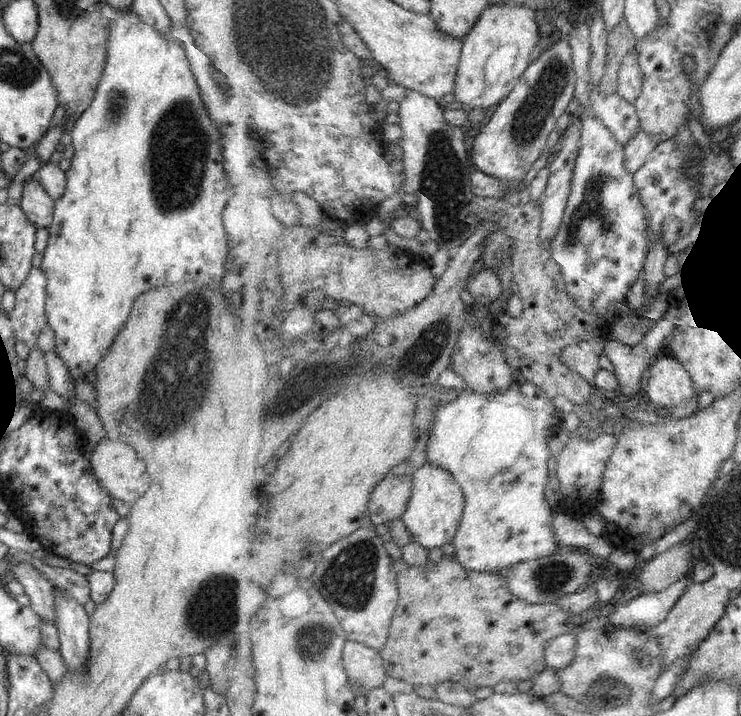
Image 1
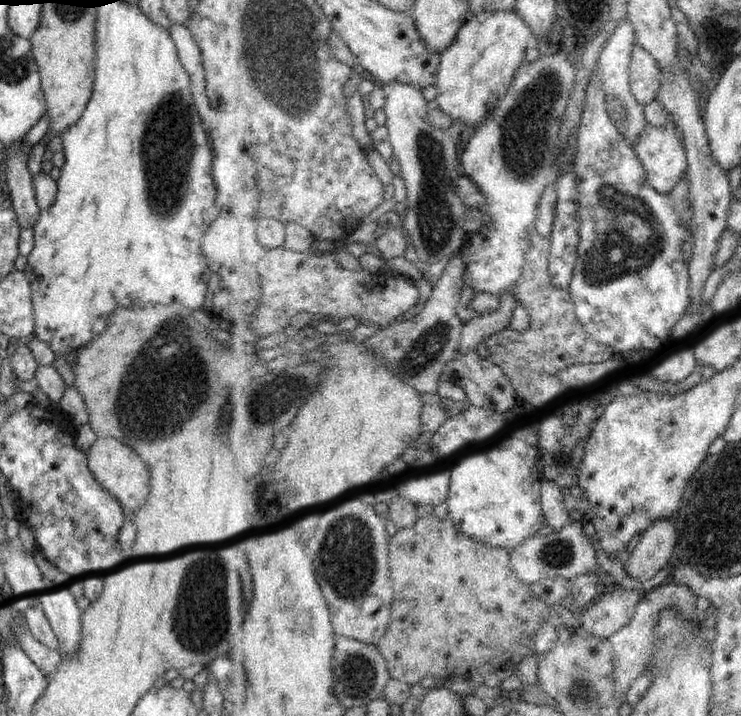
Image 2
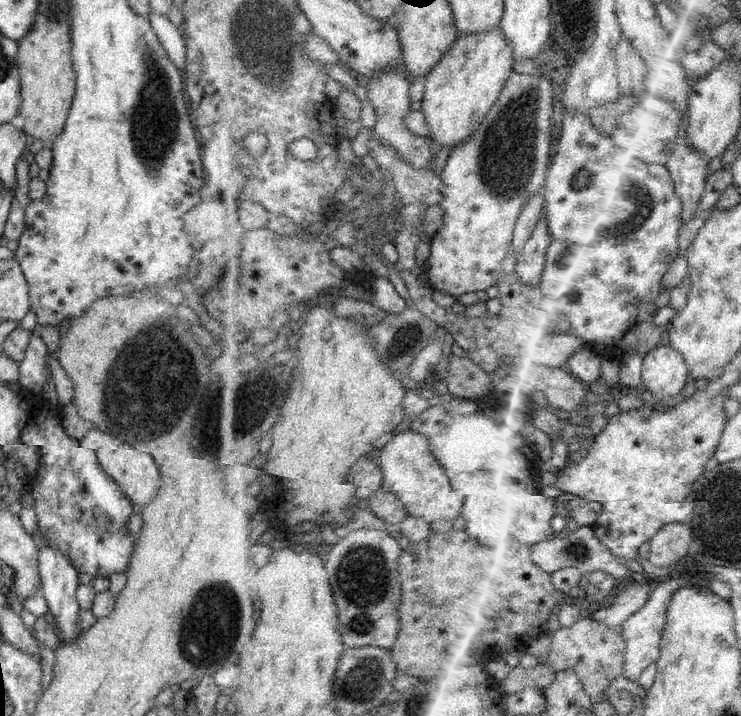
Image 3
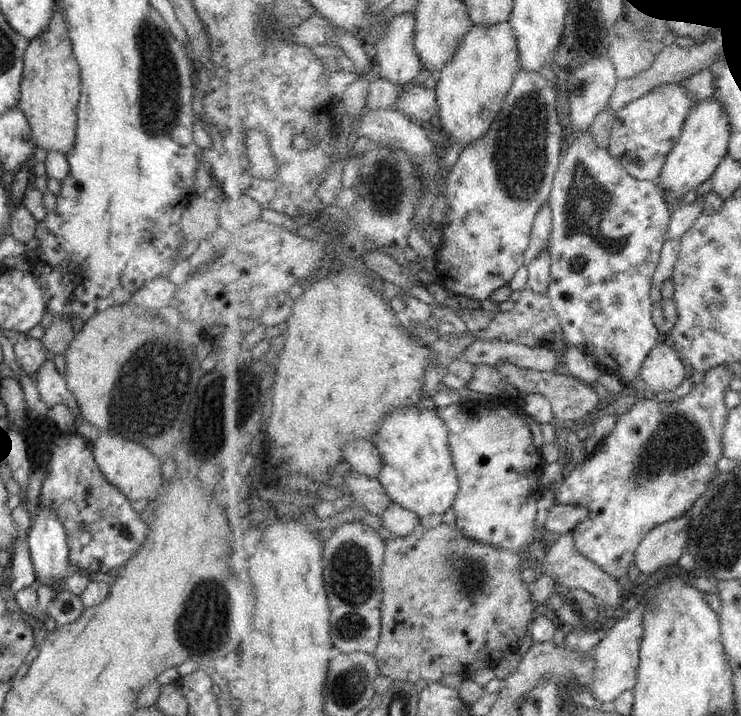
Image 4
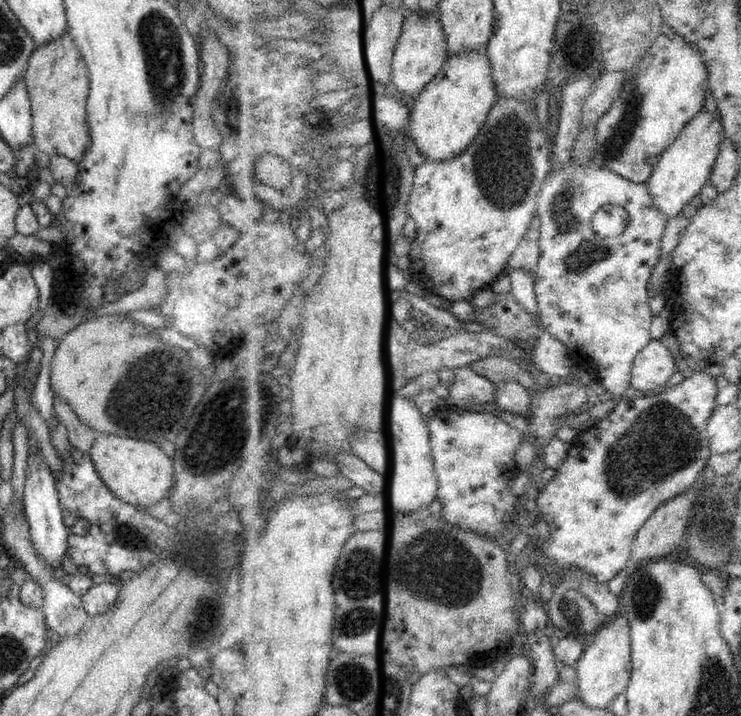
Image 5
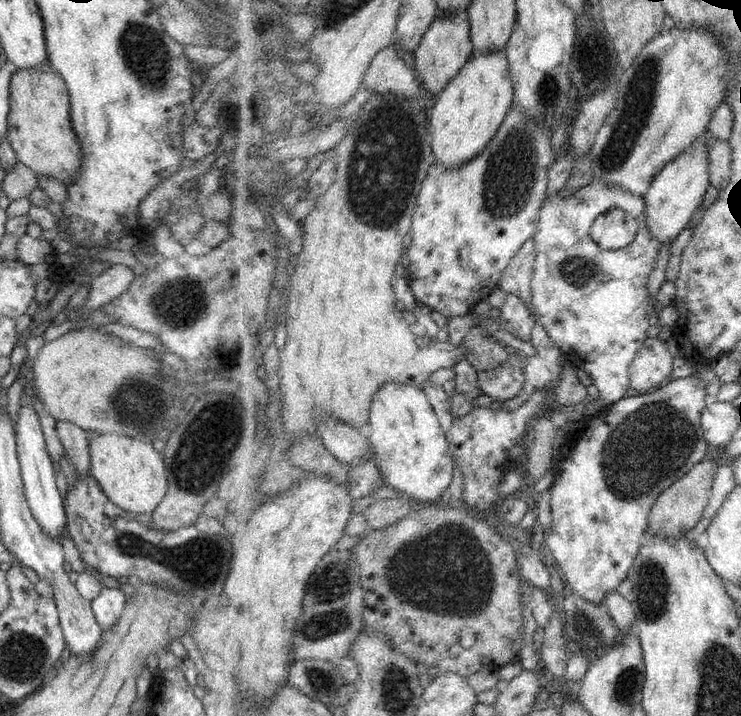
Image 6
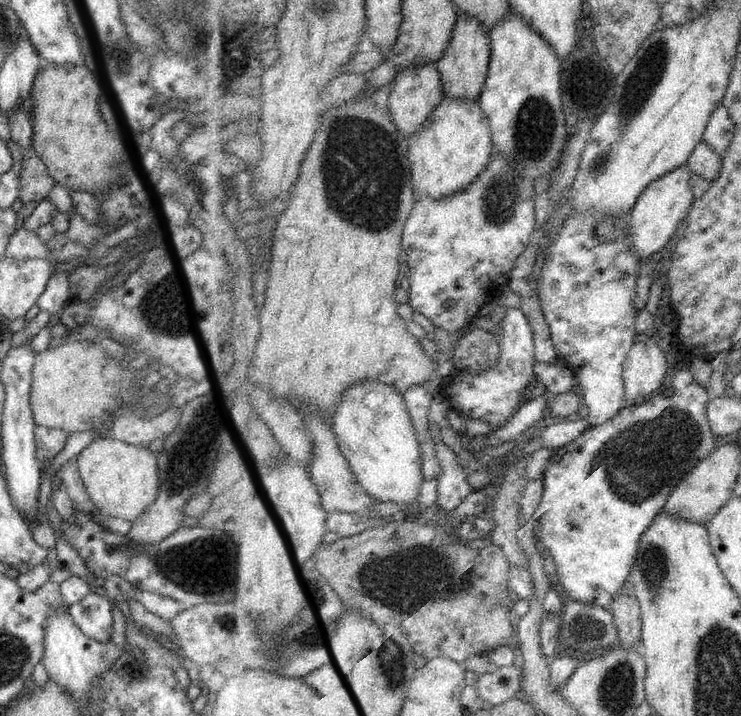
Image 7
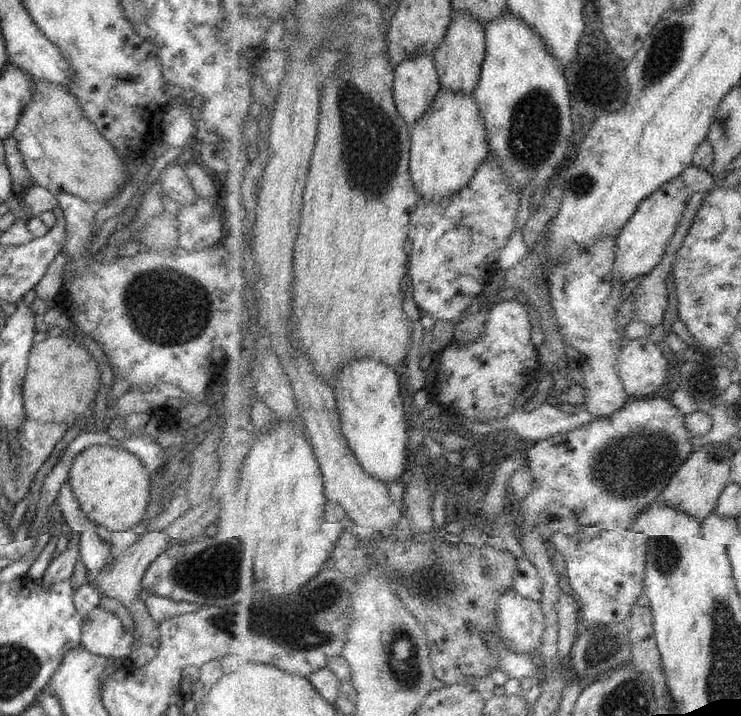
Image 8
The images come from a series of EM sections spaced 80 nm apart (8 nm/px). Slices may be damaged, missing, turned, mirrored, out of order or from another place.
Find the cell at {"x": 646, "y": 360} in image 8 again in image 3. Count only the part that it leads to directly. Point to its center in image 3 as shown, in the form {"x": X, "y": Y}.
{"x": 663, "y": 373}

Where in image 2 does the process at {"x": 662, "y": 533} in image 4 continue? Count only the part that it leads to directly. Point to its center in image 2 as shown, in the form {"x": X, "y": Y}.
{"x": 655, "y": 548}

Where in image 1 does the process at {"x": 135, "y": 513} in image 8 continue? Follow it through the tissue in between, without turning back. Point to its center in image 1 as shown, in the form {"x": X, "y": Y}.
{"x": 121, "y": 472}

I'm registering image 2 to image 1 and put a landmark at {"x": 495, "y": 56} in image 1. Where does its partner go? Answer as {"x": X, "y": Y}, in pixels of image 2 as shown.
{"x": 484, "y": 53}

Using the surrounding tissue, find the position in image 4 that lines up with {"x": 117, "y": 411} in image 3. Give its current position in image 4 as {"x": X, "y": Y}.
{"x": 129, "y": 412}

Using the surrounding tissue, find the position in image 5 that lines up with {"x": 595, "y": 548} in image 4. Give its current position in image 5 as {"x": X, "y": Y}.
{"x": 586, "y": 546}

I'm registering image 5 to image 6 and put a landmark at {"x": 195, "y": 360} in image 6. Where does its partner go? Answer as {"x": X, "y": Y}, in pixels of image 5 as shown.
{"x": 201, "y": 354}

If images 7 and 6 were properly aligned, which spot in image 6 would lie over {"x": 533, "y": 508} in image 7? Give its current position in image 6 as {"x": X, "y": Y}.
{"x": 549, "y": 490}

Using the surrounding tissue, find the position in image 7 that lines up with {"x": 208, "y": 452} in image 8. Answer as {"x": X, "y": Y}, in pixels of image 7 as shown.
{"x": 223, "y": 446}

